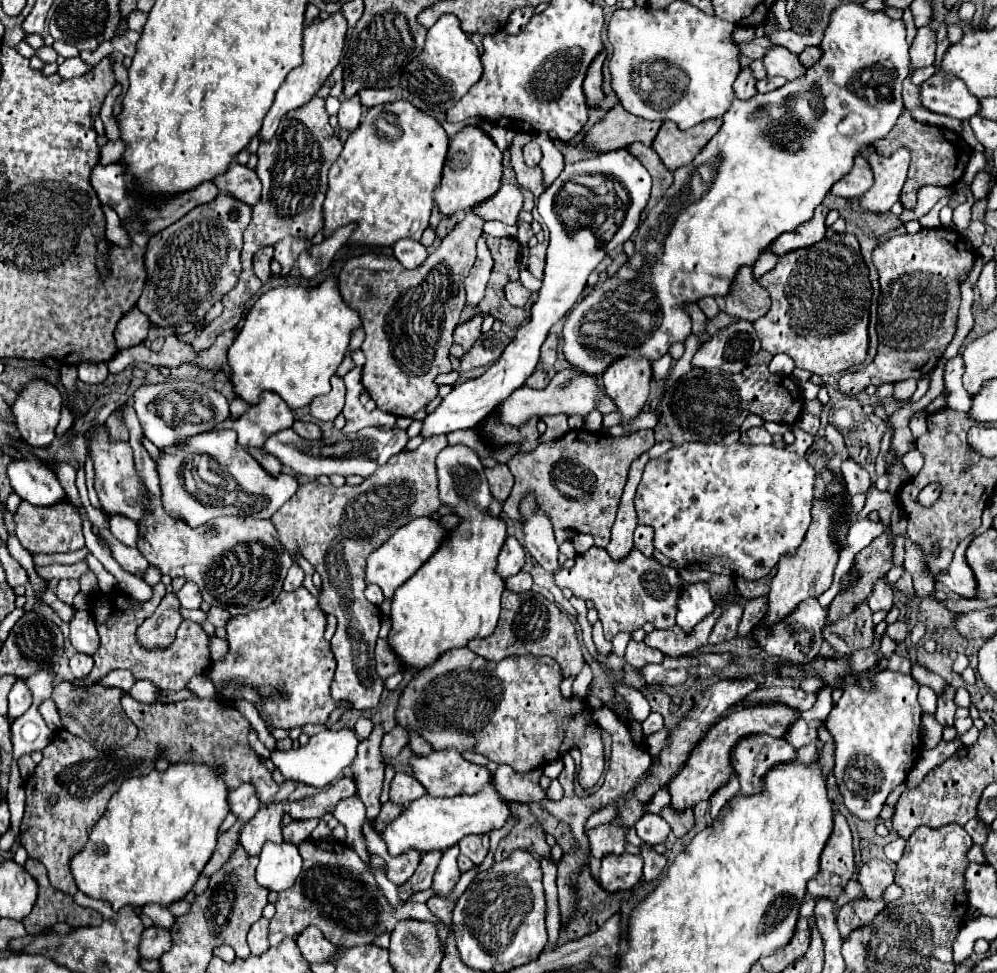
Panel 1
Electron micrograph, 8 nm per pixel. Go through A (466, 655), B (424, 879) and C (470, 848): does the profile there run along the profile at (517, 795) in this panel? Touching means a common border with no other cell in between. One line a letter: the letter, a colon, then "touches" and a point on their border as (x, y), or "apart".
A: touches (519, 771)
B: apart
C: apart

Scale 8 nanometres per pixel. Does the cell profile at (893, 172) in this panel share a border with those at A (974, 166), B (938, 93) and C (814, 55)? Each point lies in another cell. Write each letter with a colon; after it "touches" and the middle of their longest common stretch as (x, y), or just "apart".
A: apart
B: apart
C: apart

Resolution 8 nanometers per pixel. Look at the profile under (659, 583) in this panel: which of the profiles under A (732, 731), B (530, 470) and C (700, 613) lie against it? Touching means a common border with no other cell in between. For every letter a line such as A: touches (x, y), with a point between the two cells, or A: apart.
A: apart
B: touches (599, 547)
C: touches (677, 608)

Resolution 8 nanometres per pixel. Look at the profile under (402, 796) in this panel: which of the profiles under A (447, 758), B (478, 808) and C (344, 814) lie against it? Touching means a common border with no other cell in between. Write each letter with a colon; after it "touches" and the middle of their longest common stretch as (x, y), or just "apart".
A: touches (420, 784)
B: touches (417, 799)
C: apart

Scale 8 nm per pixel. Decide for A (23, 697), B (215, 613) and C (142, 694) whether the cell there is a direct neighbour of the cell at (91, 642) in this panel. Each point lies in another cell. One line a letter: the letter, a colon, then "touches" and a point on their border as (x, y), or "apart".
A: apart
B: apart
C: apart

